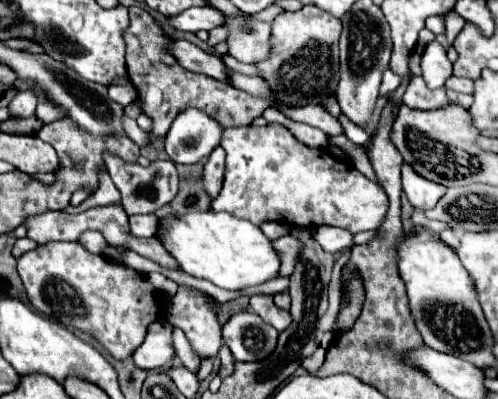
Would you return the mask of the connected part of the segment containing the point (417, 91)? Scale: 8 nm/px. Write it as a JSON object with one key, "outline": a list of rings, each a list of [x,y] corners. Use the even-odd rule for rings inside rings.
{"outline":[[[413,76],[405,94],[403,104],[417,110],[435,110],[437,106],[445,106],[449,100],[445,96],[445,90],[429,90],[421,76]]]}

